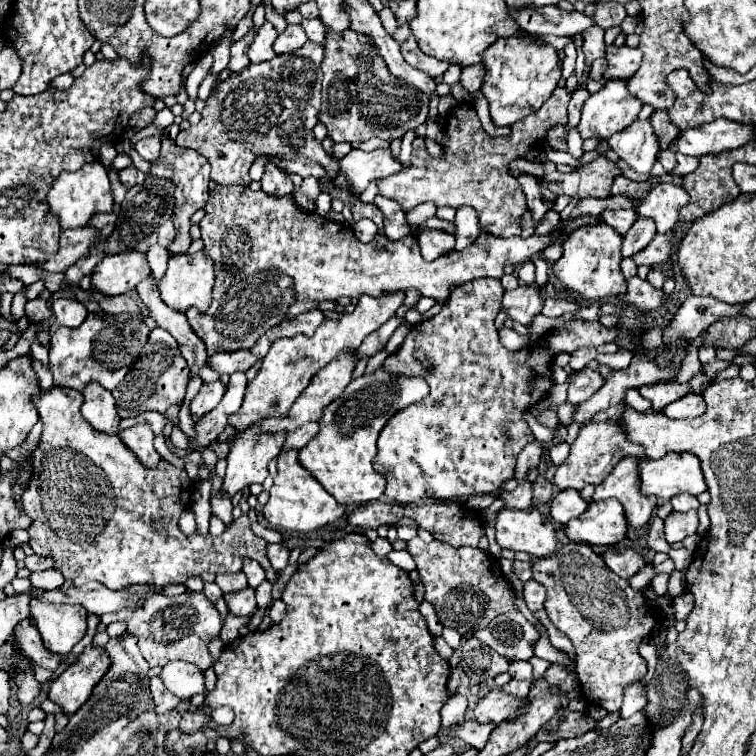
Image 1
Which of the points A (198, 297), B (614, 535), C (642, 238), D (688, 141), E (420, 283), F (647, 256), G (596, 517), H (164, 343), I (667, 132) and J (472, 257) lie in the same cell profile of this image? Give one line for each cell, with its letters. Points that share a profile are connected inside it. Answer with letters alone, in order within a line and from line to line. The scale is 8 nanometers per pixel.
A
B G
C
D
E J
F
H
I

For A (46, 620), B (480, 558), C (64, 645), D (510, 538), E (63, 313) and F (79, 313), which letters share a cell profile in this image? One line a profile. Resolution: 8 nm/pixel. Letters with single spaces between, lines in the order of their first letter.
A C
B
D
E F

